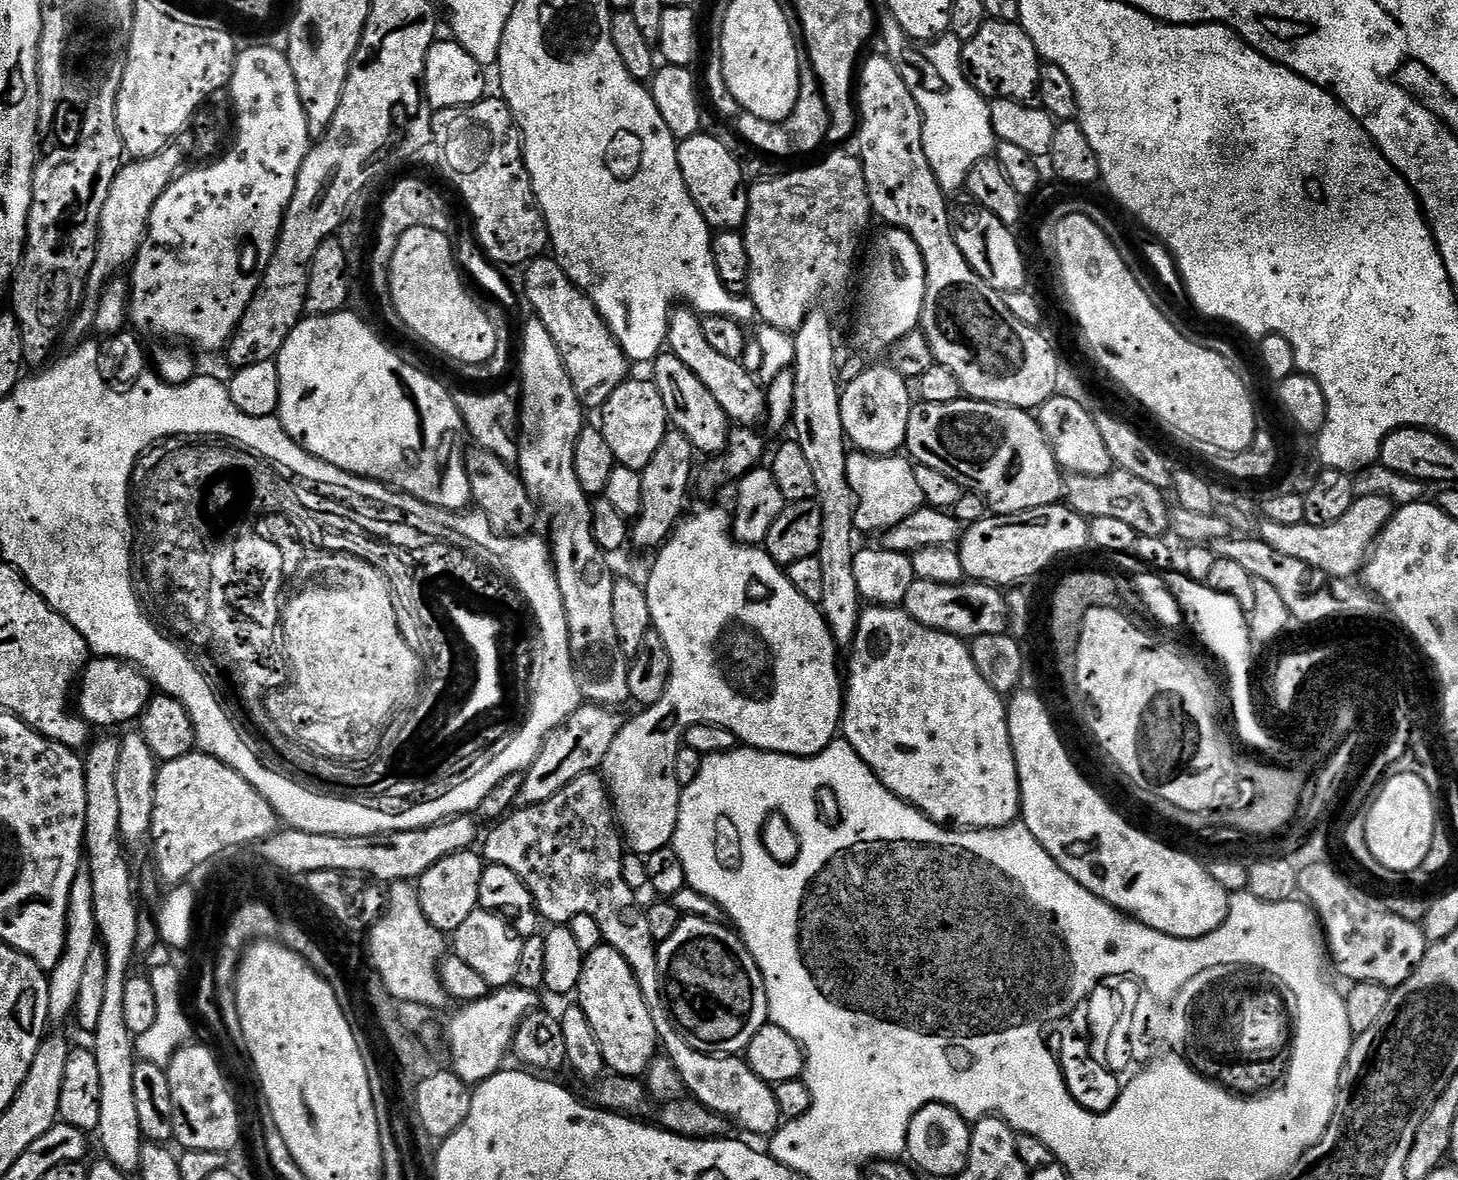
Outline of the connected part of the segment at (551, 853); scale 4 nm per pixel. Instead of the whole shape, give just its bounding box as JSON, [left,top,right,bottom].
[482,772,662,1014]

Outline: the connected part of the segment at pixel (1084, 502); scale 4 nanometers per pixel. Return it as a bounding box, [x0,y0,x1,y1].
[1062,470,1170,537]

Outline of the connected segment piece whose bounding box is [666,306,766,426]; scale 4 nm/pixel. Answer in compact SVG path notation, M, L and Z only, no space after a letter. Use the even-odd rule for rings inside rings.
M687 306L673 307L668 316L667 351L676 355L682 363L702 381L702 386L714 394L714 402L722 406L729 421L736 426L756 426L766 416L766 392L761 381L753 373L744 369L743 363L734 358L726 358L718 354L710 342L706 342L706 334L702 334L702 317Z

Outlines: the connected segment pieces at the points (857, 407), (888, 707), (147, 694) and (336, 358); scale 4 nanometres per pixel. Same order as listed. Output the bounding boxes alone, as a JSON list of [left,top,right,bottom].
[[841,363,914,456],[842,606,1021,830],[78,656,154,730],[275,310,472,513]]

